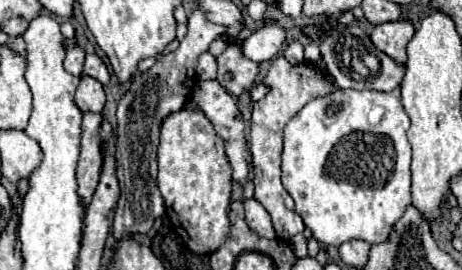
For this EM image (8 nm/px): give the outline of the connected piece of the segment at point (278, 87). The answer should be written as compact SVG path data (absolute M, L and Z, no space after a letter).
M283 55L273 59L273 65L263 79L263 83L269 85L269 93L253 103L253 113L251 113L251 131L249 131L249 149L253 157L253 185L255 185L255 199L267 209L273 221L273 229L277 237L281 239L291 239L293 235L301 233L305 229L301 217L295 211L285 209L283 199L287 197L283 185L281 185L281 141L283 141L283 127L285 123L297 115L297 111L307 105L313 97L319 95L329 95L333 93L333 85L327 81L323 71L311 63L289 63Z

